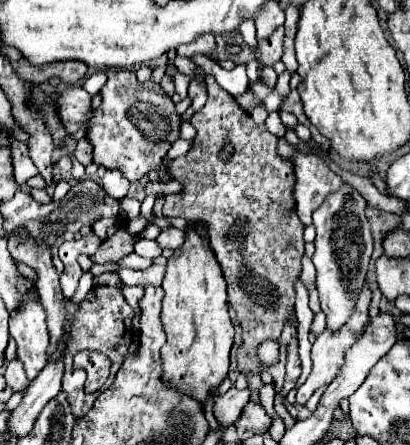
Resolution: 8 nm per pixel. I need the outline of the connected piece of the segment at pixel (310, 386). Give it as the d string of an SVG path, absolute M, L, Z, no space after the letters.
M367 285L363 287L363 293L359 295L359 301L357 301L357 307L355 307L355 313L353 317L347 321L347 325L339 331L339 333L327 333L327 329L315 339L313 343L313 349L311 349L311 359L313 359L313 367L311 367L311 373L307 377L307 381L297 389L297 403L303 405L319 387L325 387L329 385L341 371L341 365L345 361L345 353L351 345L355 345L355 341L363 335L363 331L367 329L367 323L371 321L371 315L369 315L369 301L371 301L371 291L367 289Z

